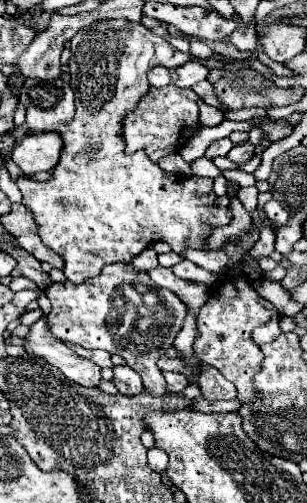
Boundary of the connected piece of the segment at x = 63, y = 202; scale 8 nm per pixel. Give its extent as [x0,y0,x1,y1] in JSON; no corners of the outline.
[17,19,231,283]

